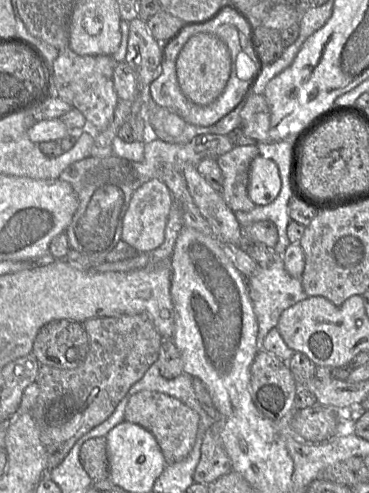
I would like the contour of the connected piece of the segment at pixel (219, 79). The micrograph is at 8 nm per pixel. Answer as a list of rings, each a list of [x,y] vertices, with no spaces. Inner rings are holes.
[[[197,33],[190,37],[176,60],[176,75],[182,93],[200,106],[211,104],[222,94],[230,72],[231,55],[227,45],[209,33]]]

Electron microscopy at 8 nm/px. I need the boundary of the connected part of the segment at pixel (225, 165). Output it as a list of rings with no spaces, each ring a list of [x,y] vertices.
[[[256,145],[234,146],[233,149],[217,158],[217,164],[223,174],[222,197],[233,212],[249,212],[256,205],[248,196],[248,173],[253,159],[259,155]]]

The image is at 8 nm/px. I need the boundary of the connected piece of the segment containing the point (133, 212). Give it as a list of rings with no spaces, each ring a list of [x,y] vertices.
[[[154,178],[137,188],[123,220],[121,239],[134,247],[139,253],[148,253],[164,242],[165,227],[173,204],[173,197],[165,183]]]

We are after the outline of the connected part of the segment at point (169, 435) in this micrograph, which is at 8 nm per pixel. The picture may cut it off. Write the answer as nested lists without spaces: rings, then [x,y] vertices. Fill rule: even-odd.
[[[142,390],[128,401],[124,420],[135,423],[153,434],[163,453],[166,465],[185,459],[191,452],[198,433],[199,415],[180,400],[167,394]]]

